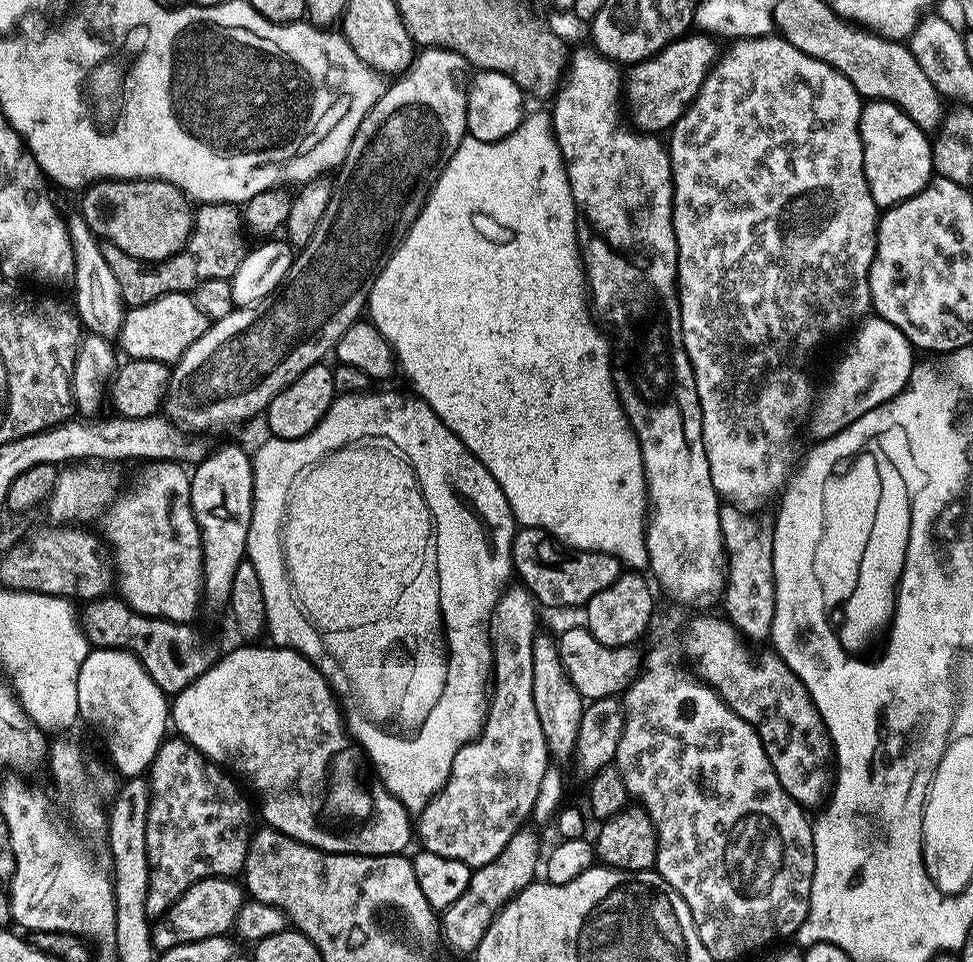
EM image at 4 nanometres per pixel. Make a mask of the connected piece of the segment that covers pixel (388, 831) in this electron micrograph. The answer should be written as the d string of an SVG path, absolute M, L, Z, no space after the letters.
M236 648L233 652L225 651L216 664L202 674L194 682L190 682L182 691L175 693L170 704L170 724L177 728L179 739L194 745L208 760L219 764L225 770L231 770L241 781L249 780L256 796L260 799L260 812L264 815L263 823L267 827L278 830L298 842L308 844L311 848L321 848L324 852L345 852L351 856L394 856L405 851L411 840L414 840L414 820L410 813L404 809L402 802L394 798L383 787L377 787L377 792L371 792L374 776L366 763L366 757L359 744L352 739L347 727L346 716L337 693L332 693L325 673L317 668L313 661L306 659L301 652L293 648Z

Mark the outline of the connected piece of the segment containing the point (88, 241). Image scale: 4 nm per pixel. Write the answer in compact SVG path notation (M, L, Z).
M73 214L72 217L67 217L66 225L74 250L74 289L76 288L74 311L79 316L81 325L89 333L115 337L122 326L126 311L124 299L118 290L118 278L114 278L106 258L102 258L101 241L90 230L90 226L86 226L86 218Z

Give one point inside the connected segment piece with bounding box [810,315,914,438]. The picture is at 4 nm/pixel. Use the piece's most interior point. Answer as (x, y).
(877, 368)

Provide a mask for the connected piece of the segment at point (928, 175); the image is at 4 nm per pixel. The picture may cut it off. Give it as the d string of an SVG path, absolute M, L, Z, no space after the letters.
M868 100L860 110L860 137L866 182L877 208L892 208L914 198L934 179L929 137L898 106L885 100Z

